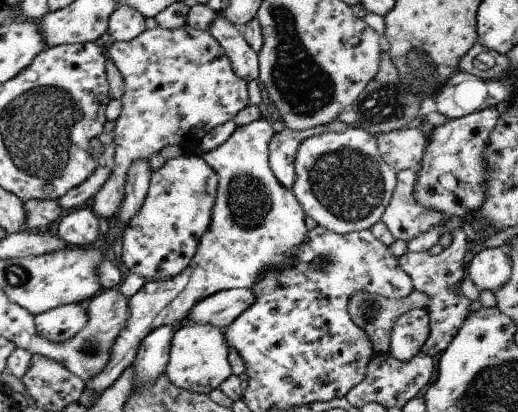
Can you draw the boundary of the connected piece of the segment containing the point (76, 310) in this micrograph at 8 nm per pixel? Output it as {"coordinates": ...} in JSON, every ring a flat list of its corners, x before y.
{"coordinates":[[80,303,53,308,36,315,34,320,36,332,55,343,63,343,76,336,87,322,87,309]]}

